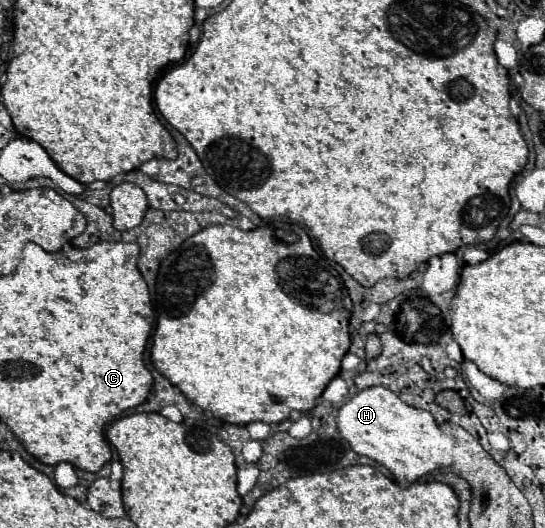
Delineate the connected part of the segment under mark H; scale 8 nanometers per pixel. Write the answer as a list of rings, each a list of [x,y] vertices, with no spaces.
[[[382,385],[358,391],[338,409],[338,433],[356,453],[376,459],[390,469],[394,480],[402,486],[434,469],[450,467],[456,445],[456,439],[444,433],[428,411],[406,405],[394,391]]]

